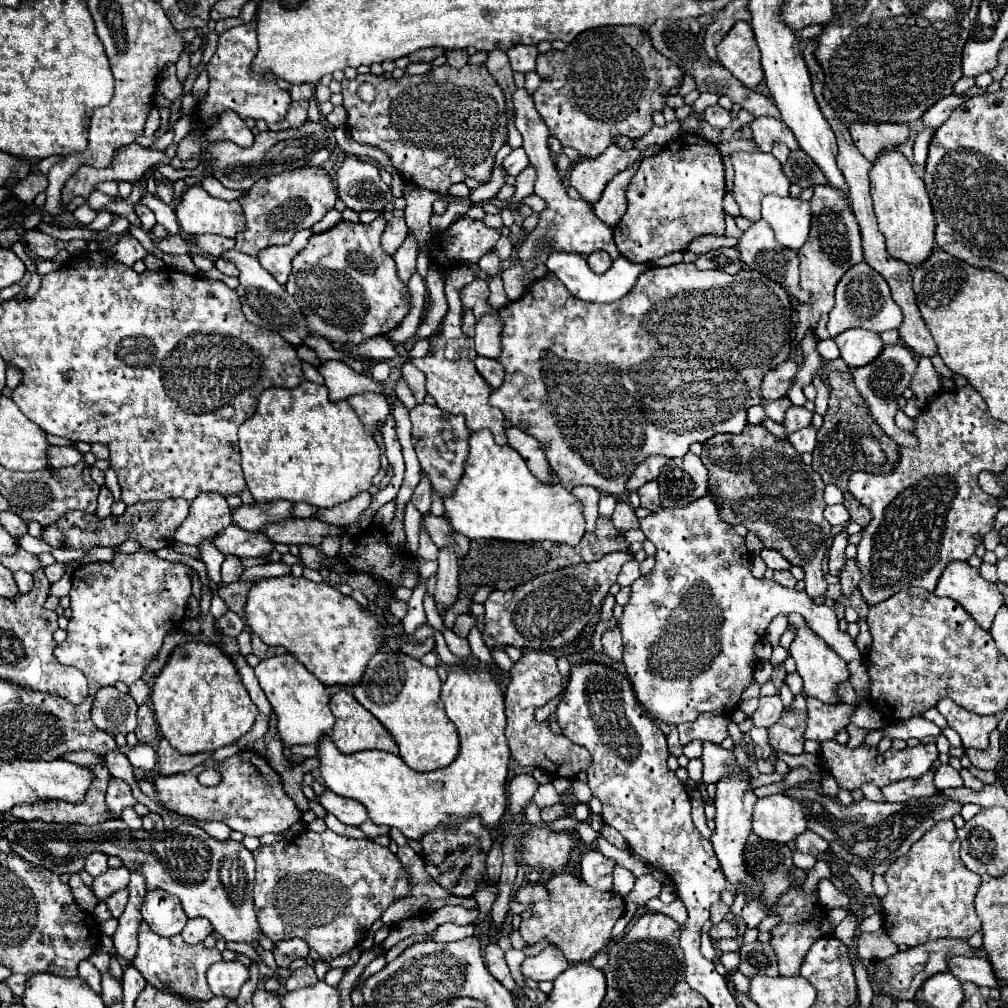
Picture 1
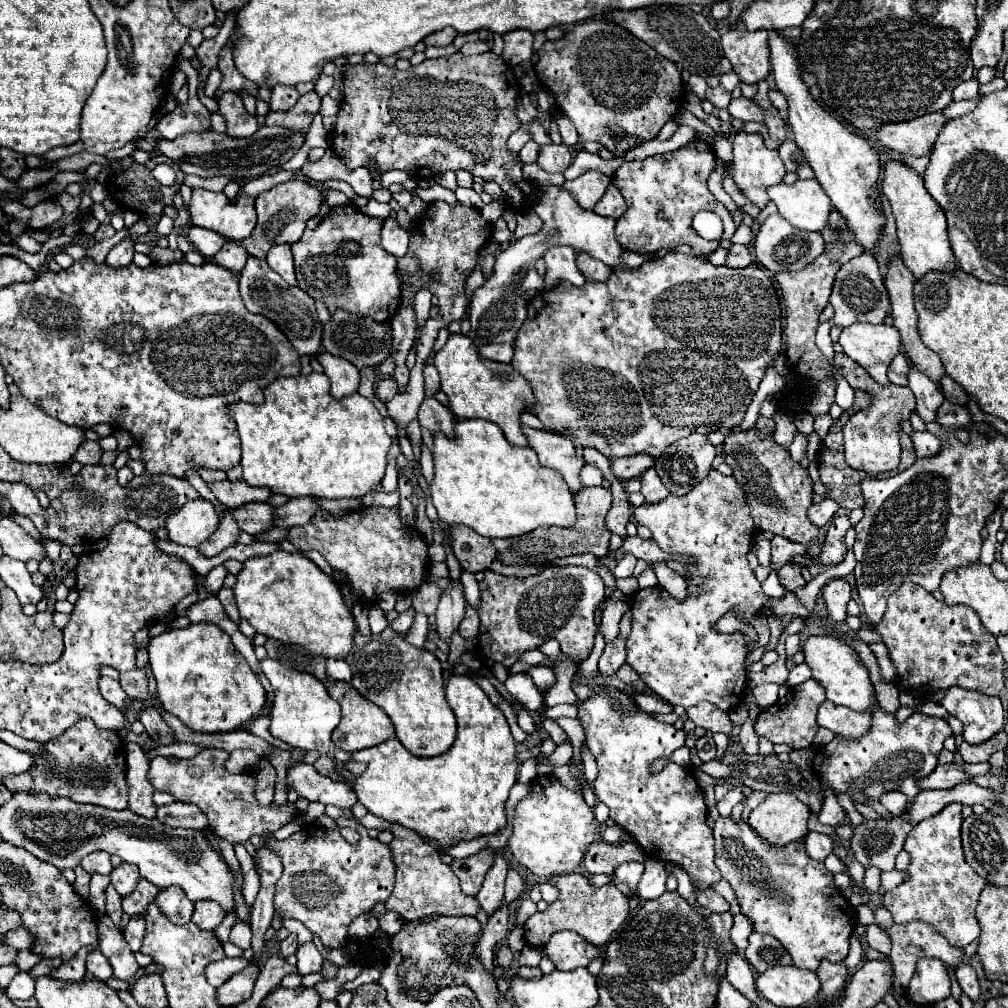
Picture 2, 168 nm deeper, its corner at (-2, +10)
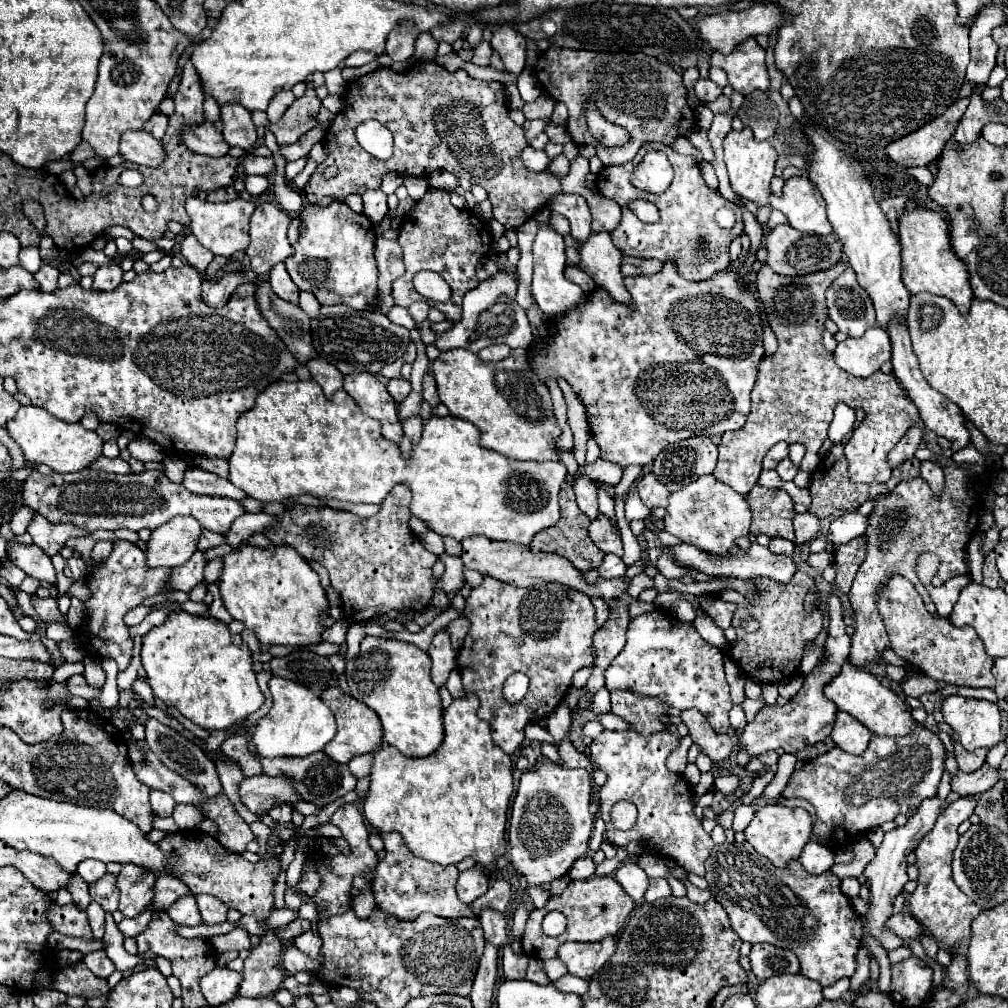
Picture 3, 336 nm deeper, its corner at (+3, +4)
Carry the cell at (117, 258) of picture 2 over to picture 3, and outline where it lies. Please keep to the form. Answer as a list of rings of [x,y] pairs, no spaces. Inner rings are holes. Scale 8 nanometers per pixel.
[[[110,264],[110,266],[100,266],[94,274],[94,284],[92,290],[96,292],[110,292],[122,282],[122,270],[120,264]]]

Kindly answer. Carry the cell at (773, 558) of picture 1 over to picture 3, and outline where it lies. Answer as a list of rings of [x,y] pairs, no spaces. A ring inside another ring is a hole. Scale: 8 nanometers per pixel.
[[[770,538],[770,546],[768,546],[774,554],[788,554],[792,556],[794,552],[794,542],[786,540],[786,538]]]

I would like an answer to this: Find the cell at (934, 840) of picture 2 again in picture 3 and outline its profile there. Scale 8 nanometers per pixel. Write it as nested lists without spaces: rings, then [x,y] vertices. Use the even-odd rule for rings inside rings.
[[[978,794],[976,796],[962,796],[956,802],[952,802],[940,816],[932,832],[928,832],[922,840],[920,846],[914,850],[916,852],[916,866],[920,870],[918,876],[918,888],[908,894],[908,904],[906,910],[948,950],[952,950],[956,944],[966,944],[970,940],[970,924],[972,920],[980,914],[978,906],[958,890],[958,886],[952,880],[952,852],[958,844],[958,832],[956,828],[968,820],[974,814],[974,808],[978,804]]]

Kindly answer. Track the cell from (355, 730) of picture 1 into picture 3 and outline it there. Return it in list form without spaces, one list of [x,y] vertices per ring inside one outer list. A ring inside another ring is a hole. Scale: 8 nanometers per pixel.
[[[338,686],[330,688],[330,690],[324,690],[320,694],[320,698],[332,710],[332,714],[336,718],[336,724],[338,724],[336,736],[328,742],[328,746],[324,746],[326,756],[330,756],[332,760],[336,760],[340,764],[348,764],[354,756],[368,754],[376,746],[380,746],[380,742],[382,742],[382,726],[378,722],[378,716],[374,714],[374,710],[370,710],[366,704],[358,702],[356,698],[344,694],[342,688],[338,688]]]

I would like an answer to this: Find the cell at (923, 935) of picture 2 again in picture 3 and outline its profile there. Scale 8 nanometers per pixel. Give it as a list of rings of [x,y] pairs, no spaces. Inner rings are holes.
[[[898,912],[898,914],[892,914],[890,916],[890,922],[886,922],[886,926],[890,930],[894,930],[902,940],[904,944],[908,946],[910,944],[910,938],[920,938],[920,934],[924,932],[924,928],[906,912]]]

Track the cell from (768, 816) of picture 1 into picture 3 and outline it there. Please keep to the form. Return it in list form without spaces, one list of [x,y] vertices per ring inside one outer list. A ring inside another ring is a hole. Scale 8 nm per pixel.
[[[766,804],[760,808],[744,830],[746,842],[764,858],[768,858],[776,868],[786,868],[790,860],[798,860],[802,848],[808,844],[812,836],[812,816],[804,808],[784,808],[778,804]]]

